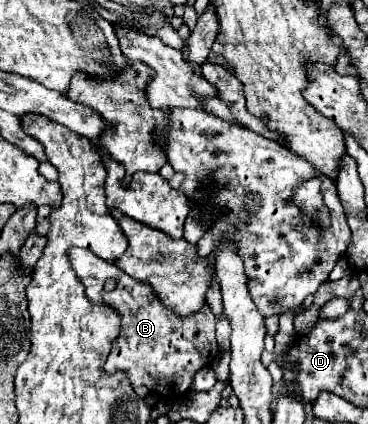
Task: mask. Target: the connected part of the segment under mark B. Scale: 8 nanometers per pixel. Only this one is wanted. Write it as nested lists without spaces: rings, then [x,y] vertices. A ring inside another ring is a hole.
[[[72,249],[68,253],[76,275],[86,287],[86,295],[94,303],[104,301],[122,315],[120,337],[116,339],[104,369],[110,373],[116,369],[128,371],[128,379],[134,387],[146,385],[152,393],[170,399],[182,397],[190,389],[194,373],[200,367],[210,365],[214,357],[212,351],[220,349],[216,343],[216,317],[209,306],[205,305],[192,317],[180,319],[180,315],[168,311],[168,307],[164,307],[164,303],[156,299],[156,293],[148,283],[132,279],[130,275],[126,275],[118,267],[112,267],[88,249]],[[110,277],[116,279],[116,289],[104,291],[104,283]]]

